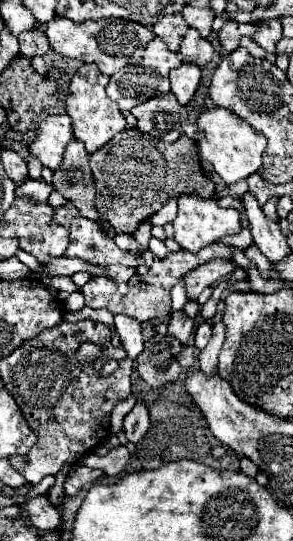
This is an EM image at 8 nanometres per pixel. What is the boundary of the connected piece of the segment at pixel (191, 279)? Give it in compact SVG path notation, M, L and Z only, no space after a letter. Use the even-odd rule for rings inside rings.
M207 262L203 266L197 266L189 274L183 276L183 284L187 290L187 300L195 302L197 296L203 292L207 286L215 286L219 280L223 280L229 272L235 270L235 262Z

